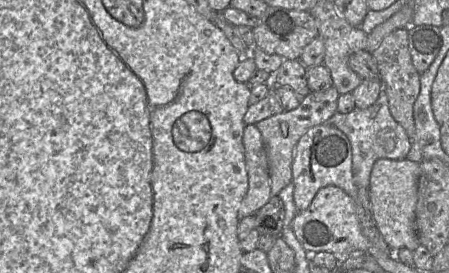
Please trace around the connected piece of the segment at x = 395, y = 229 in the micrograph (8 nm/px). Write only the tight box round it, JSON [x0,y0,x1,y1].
[368,159,420,251]

